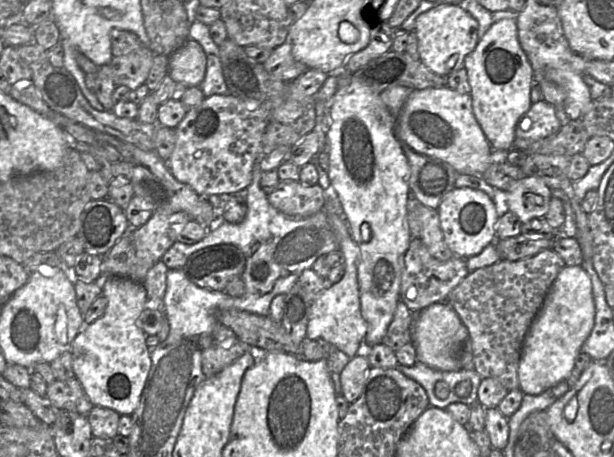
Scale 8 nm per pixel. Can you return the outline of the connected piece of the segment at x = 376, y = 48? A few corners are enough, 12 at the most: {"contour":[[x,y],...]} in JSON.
{"contour":[[371,26],[369,44],[348,57],[333,76],[354,71],[389,52],[394,30]]}

